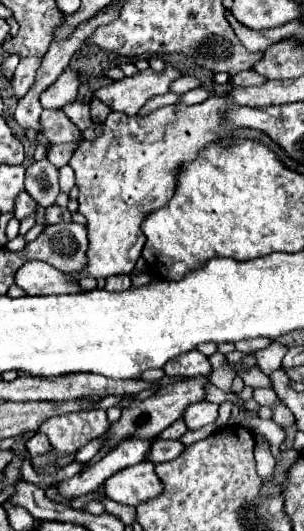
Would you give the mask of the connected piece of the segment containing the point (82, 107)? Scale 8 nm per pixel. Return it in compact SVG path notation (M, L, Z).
M75 100L71 104L67 104L65 108L65 114L79 126L79 130L85 130L93 124L91 120L91 114L89 114L89 102L83 102L83 100Z

